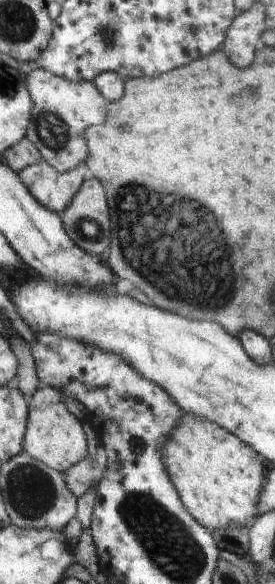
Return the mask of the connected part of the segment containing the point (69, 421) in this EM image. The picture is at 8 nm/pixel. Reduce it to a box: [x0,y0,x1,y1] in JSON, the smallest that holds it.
[23,384,88,474]

